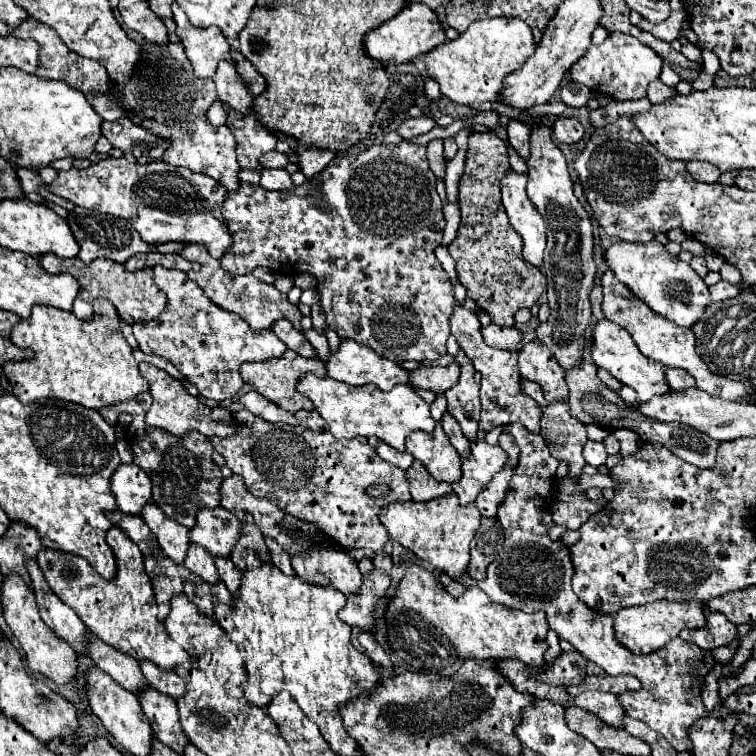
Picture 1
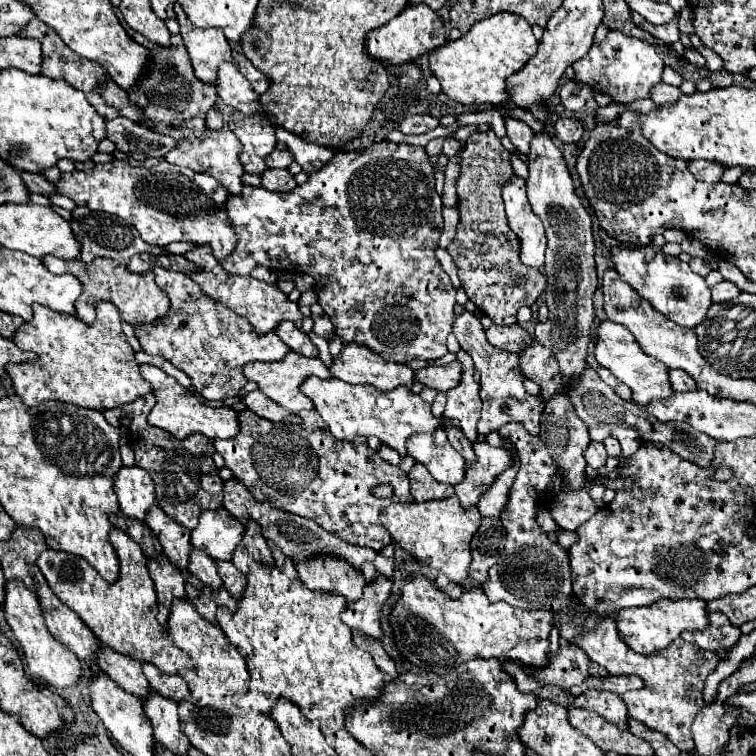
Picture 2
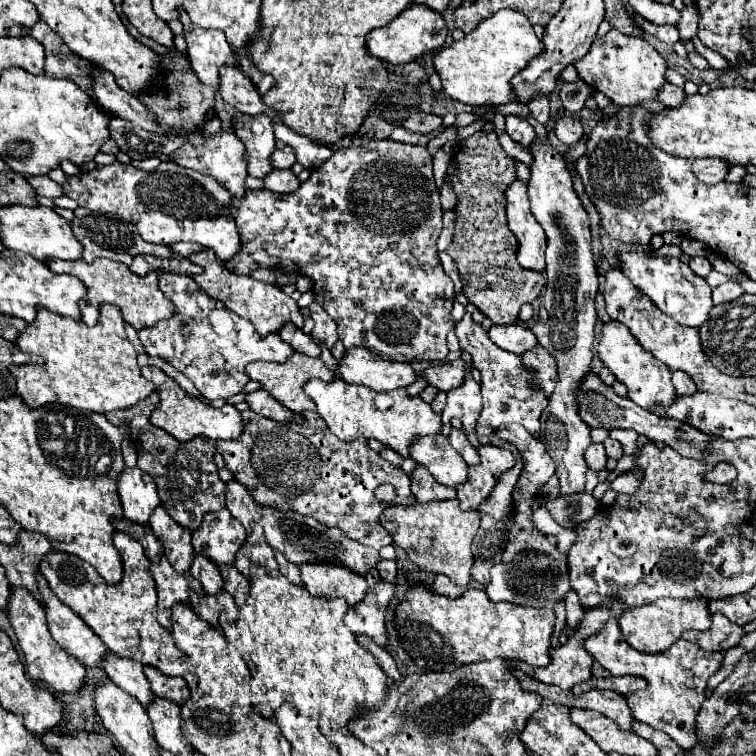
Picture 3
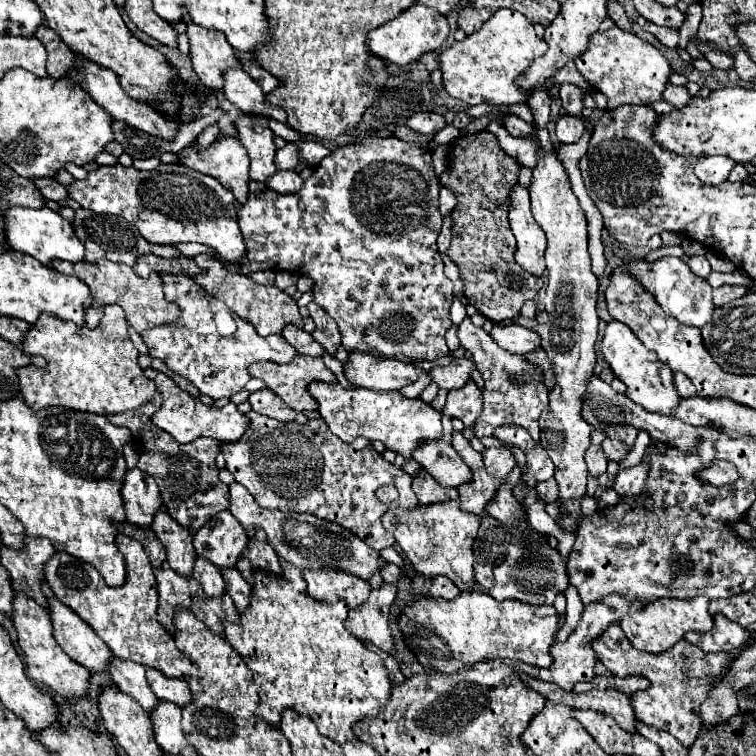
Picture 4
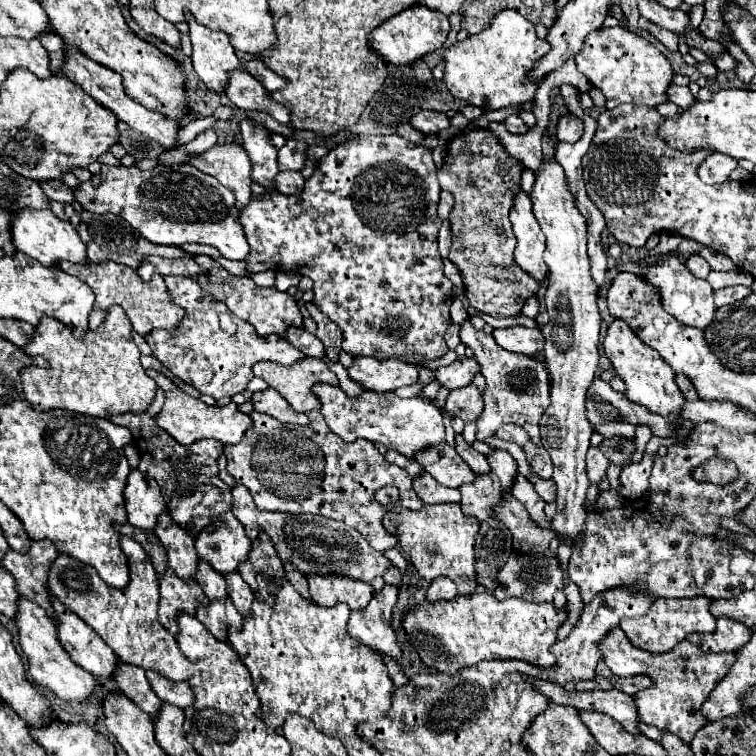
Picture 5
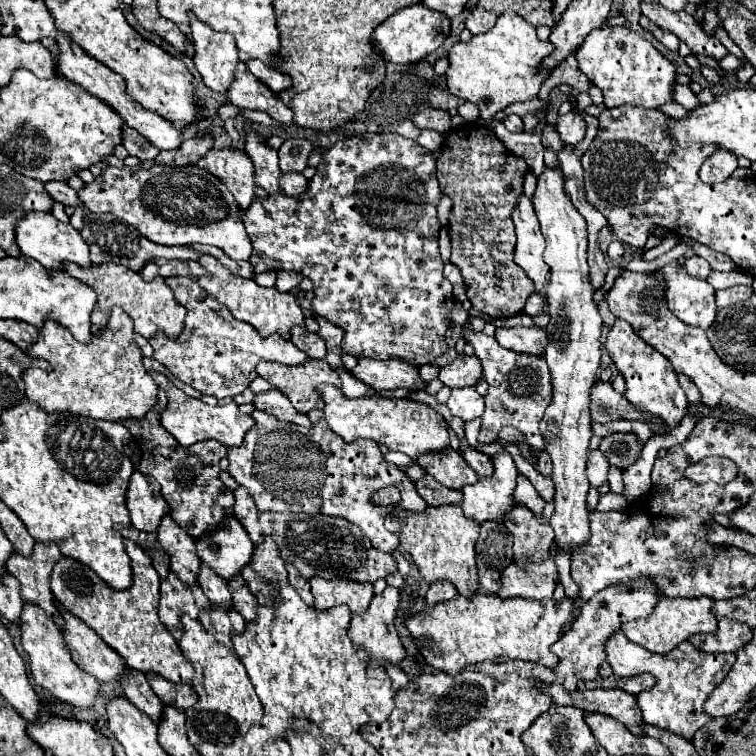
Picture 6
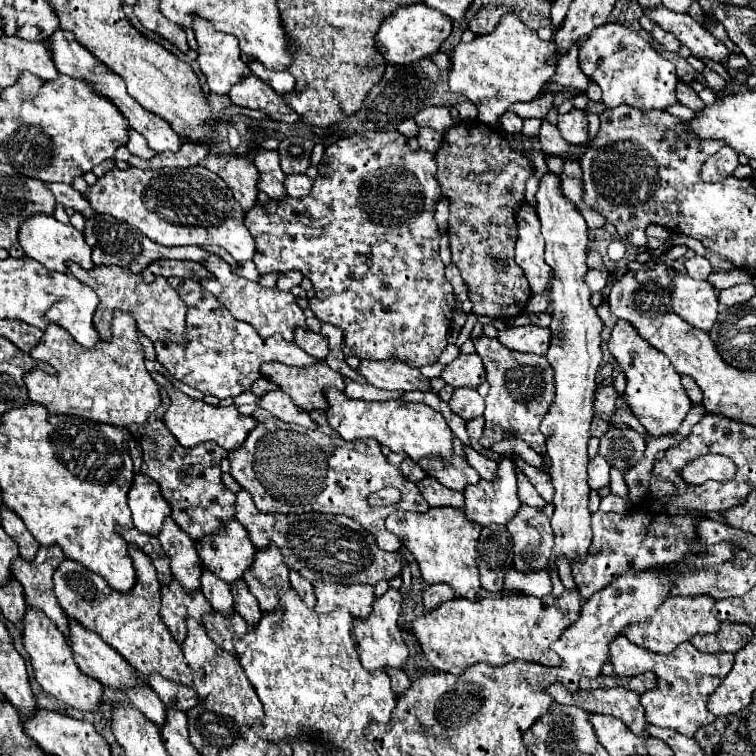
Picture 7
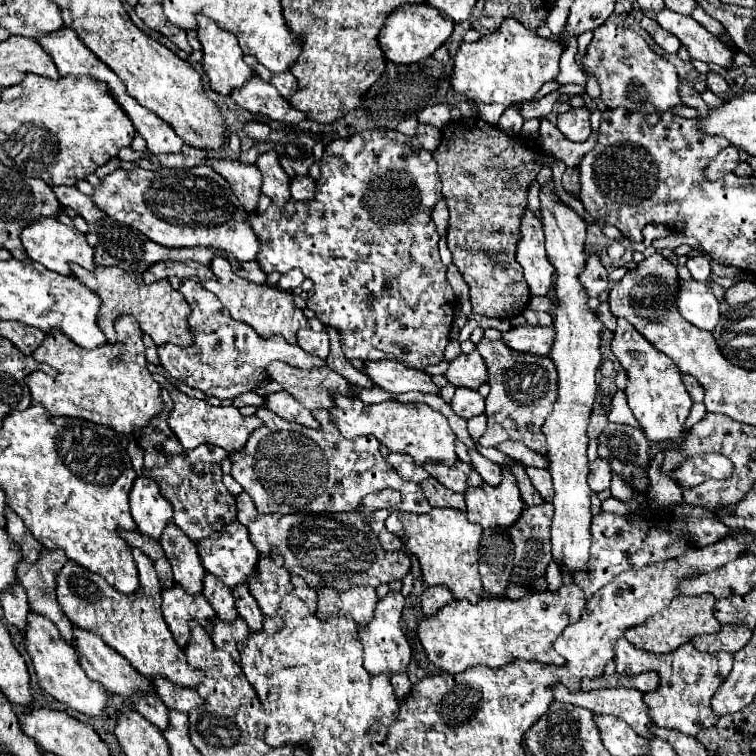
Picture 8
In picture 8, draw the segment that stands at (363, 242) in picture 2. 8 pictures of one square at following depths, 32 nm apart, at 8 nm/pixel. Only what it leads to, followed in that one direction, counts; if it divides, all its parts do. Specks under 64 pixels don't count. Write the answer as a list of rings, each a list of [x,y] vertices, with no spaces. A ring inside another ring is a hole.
[[[364,130],[350,138],[338,138],[338,140],[330,142],[324,148],[324,154],[320,160],[320,172],[322,172],[322,176],[316,182],[316,198],[312,202],[292,200],[282,212],[276,210],[274,206],[270,206],[264,214],[254,212],[250,216],[252,230],[256,232],[256,236],[262,242],[256,262],[262,266],[262,270],[266,274],[274,271],[283,274],[292,268],[300,268],[302,274],[314,282],[314,296],[306,302],[306,306],[316,312],[316,318],[320,318],[320,322],[324,322],[326,326],[334,328],[340,334],[342,352],[348,360],[352,360],[352,358],[358,358],[358,360],[402,360],[406,366],[414,366],[414,368],[426,368],[426,366],[442,362],[444,348],[450,342],[450,330],[452,330],[452,322],[454,322],[456,302],[454,302],[454,290],[446,280],[446,266],[442,264],[442,260],[438,256],[440,236],[436,234],[434,222],[430,218],[434,204],[438,200],[442,200],[442,182],[438,178],[438,170],[436,170],[436,162],[432,158],[432,154],[428,150],[422,150],[422,146],[418,144],[416,138],[404,136],[398,130]]]

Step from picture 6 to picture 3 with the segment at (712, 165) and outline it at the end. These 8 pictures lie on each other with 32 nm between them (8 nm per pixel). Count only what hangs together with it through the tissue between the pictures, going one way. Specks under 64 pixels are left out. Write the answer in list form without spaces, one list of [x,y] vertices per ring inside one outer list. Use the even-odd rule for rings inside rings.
[[[700,158],[694,160],[692,164],[692,172],[696,174],[696,178],[706,184],[724,182],[728,170],[730,170],[730,162],[722,162],[722,158]]]

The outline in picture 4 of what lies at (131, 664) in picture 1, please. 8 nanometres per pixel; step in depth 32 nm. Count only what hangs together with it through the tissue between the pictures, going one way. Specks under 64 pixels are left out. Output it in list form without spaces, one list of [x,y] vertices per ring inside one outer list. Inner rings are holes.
[[[114,658],[110,662],[110,676],[112,676],[114,684],[124,694],[132,696],[146,712],[152,712],[158,706],[158,698],[154,698],[148,682],[146,682],[144,668],[140,664]]]

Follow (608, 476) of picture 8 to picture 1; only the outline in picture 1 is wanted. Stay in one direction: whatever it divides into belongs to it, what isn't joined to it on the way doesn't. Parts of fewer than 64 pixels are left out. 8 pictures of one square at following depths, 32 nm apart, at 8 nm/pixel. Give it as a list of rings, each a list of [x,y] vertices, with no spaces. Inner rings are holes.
[[[588,440],[588,444],[584,446],[584,458],[586,458],[586,462],[588,462],[590,466],[594,466],[594,468],[606,464],[608,454],[606,454],[606,450],[604,450],[604,444],[602,444],[602,442],[592,442],[592,440]]]

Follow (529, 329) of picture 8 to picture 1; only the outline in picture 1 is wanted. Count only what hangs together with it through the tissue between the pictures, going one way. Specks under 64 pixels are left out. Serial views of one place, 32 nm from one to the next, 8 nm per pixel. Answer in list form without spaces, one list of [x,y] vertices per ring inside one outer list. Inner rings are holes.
[[[490,324],[486,328],[482,328],[484,340],[488,346],[492,348],[500,348],[500,350],[510,350],[510,352],[518,352],[522,346],[522,332],[514,326],[514,328],[500,328],[496,324]]]

